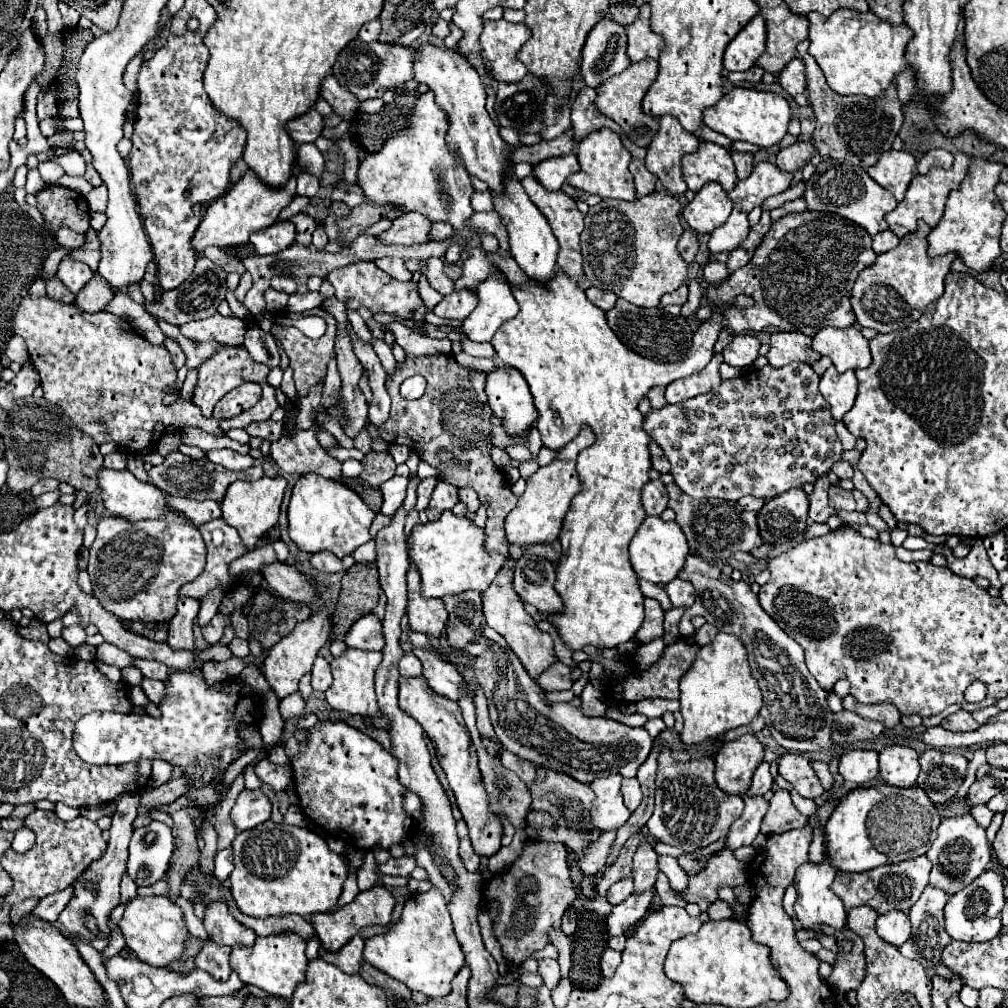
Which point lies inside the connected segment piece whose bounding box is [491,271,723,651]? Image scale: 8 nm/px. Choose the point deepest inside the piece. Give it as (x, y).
(580, 374)

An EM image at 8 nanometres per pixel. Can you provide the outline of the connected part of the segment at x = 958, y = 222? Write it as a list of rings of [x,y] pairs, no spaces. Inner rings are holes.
[[[975,157],[969,165],[967,177],[963,179],[963,185],[959,189],[951,191],[945,213],[937,227],[929,233],[929,255],[943,255],[949,251],[955,251],[969,269],[973,271],[985,271],[993,265],[993,261],[1001,255],[999,239],[1001,239],[1001,225],[1005,221],[1003,205],[997,203],[995,187],[999,183],[1003,163],[987,161],[981,157]]]

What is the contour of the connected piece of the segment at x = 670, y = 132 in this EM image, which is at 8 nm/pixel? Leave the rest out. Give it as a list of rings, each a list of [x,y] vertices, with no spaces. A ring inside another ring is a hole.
[[[673,115],[659,119],[659,133],[647,149],[647,169],[657,175],[669,195],[679,197],[687,191],[687,183],[681,175],[681,159],[687,153],[697,151],[701,139],[695,133],[687,133]]]

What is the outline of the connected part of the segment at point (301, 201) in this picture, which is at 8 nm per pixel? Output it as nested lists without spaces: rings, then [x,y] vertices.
[[[295,195],[293,197],[293,201],[287,205],[287,209],[283,209],[281,213],[279,213],[279,221],[285,221],[285,219],[289,219],[289,217],[293,217],[295,213],[299,213],[299,211],[305,211],[305,207],[309,205],[309,199],[307,197],[301,197],[301,195]]]

